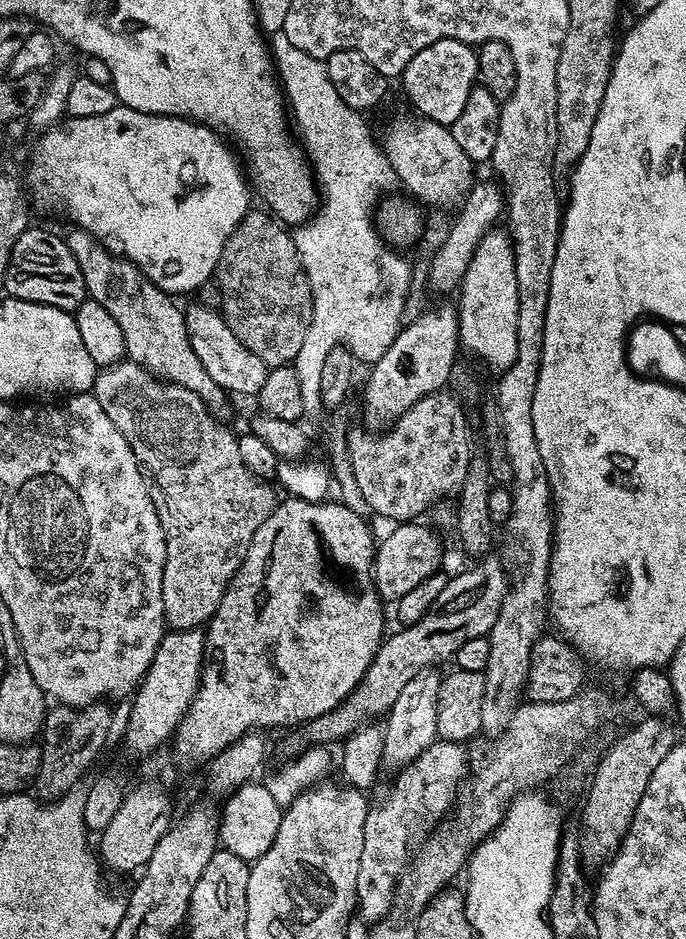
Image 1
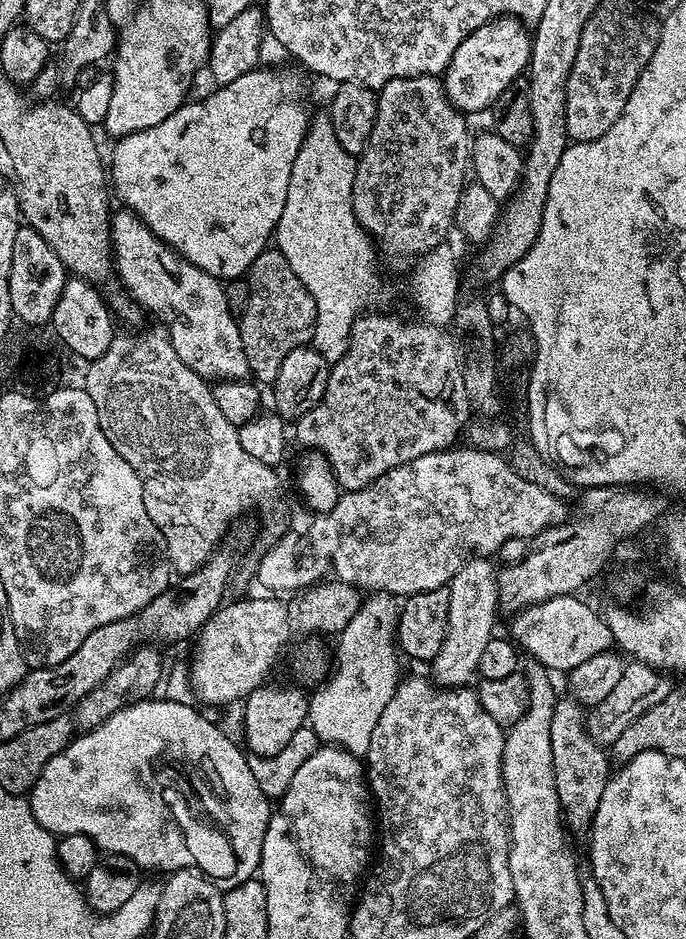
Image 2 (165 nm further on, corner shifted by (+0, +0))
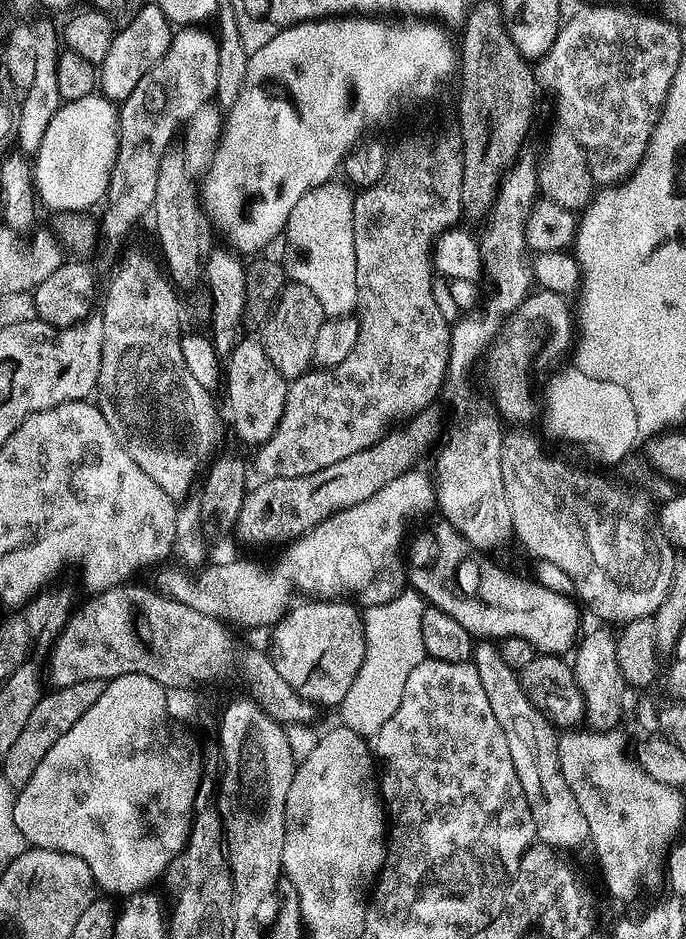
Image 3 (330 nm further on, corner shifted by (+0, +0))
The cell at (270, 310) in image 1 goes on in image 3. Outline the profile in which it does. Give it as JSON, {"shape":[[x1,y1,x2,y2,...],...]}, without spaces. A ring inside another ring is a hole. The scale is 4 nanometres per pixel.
{"shape":[[288,282,280,289,270,311,263,317,264,325,260,328,258,339,266,352,266,358,270,358,278,374,282,374,285,380,297,380,309,369,314,337,324,319,322,306,306,286]]}

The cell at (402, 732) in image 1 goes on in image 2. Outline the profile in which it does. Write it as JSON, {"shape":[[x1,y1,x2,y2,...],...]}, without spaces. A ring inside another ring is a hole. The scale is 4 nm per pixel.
{"shape":[[476,554,469,558,456,571,449,582,450,590,450,618,446,626,446,636,442,638,441,649,436,657,430,661,430,676,437,685,445,687,464,686,468,679,476,676,478,657,486,642,497,631,496,612,498,613,498,586,496,585,497,565,492,565,491,559]]}

